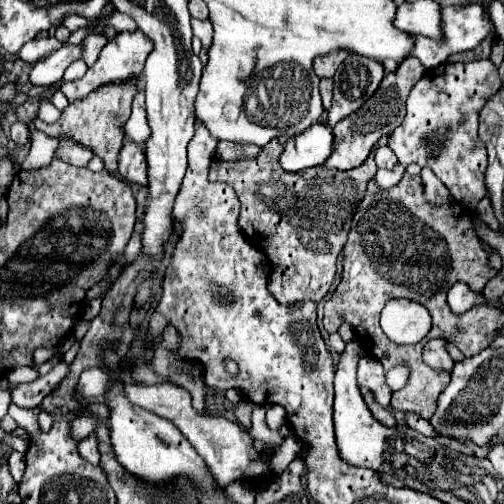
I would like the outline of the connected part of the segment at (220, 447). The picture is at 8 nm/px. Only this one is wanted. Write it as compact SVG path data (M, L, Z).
M125 382L123 392L129 398L129 402L133 402L135 406L141 406L161 418L171 420L181 430L181 434L193 444L193 448L205 460L213 478L221 486L235 482L235 480L255 482L261 478L281 476L281 472L289 466L289 462L301 452L301 442L295 436L285 438L285 442L271 454L255 450L249 430L243 430L243 428L239 428L237 422L229 422L227 418L221 418L221 416L201 418L201 414L197 414L191 404L191 394L183 386L177 386L173 382L171 384L161 382L161 384L151 384L151 386L137 384L137 382L129 382L129 384Z

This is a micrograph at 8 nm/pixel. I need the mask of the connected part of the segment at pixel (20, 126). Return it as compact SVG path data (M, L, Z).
M15 122L15 124L11 126L11 140L13 140L17 146L25 146L27 140L29 140L29 128L27 128L27 124Z

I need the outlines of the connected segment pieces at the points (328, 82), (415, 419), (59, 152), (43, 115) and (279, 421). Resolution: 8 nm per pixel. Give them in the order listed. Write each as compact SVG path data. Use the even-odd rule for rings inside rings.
M323 78L321 84L319 84L319 90L321 90L321 98L323 98L323 108L327 110L331 106L331 90L333 90L333 78Z
M408 412L405 414L405 422L409 422L411 429L415 430L417 433L425 434L425 436L429 436L429 438L437 436L433 424L421 416L413 416L413 413Z
M61 140L55 150L55 158L63 160L71 166L85 166L93 158L93 154L87 148L83 148L81 144L75 144L73 140Z
M44 99L40 102L39 110L37 117L49 124L56 122L61 115L60 110L55 108L51 102Z
M267 406L265 410L267 410L267 418L265 418L267 426L271 430L279 430L285 424L285 410L281 406Z

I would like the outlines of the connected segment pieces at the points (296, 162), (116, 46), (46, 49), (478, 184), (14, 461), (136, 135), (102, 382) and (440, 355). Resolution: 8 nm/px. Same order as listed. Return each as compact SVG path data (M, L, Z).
M313 124L303 134L287 140L279 164L287 172L301 172L311 166L321 166L329 158L331 146L331 128L325 124Z
M137 30L137 32L119 32L113 42L105 44L105 48L101 50L99 60L87 70L87 74L83 78L79 78L75 82L63 82L59 90L71 102L71 100L83 100L87 94L91 94L93 90L97 90L105 84L123 84L123 82L129 82L129 80L139 82L141 74L143 74L145 60L151 54L151 50L153 50L153 42L141 30Z
M55 36L35 38L35 40L31 40L29 44L25 44L25 48L21 48L19 58L25 60L25 62L29 62L29 64L33 64L33 62L45 58L49 52L53 52L53 50L57 50L57 48L61 48L61 42L57 42Z
M491 60L441 64L427 70L413 86L407 98L405 120L395 128L387 146L403 166L409 166L411 162L429 166L457 202L475 208L487 194L487 150L477 136L477 120L481 108L499 88L501 78L497 76L497 68Z
M13 451L8 459L8 464L14 481L19 485L26 467L24 454Z
M139 90L133 100L133 112L131 118L125 124L125 136L131 138L133 142L145 142L149 136L149 126L145 118L145 94Z
M89 368L85 372L81 372L77 384L77 390L83 396L97 396L103 398L109 386L109 376L101 370L101 368Z
M441 338L429 340L423 346L423 360L433 370L445 370L445 372L451 372L453 370L453 364L455 364L453 358L449 356L449 352L445 350L445 340L441 340Z

